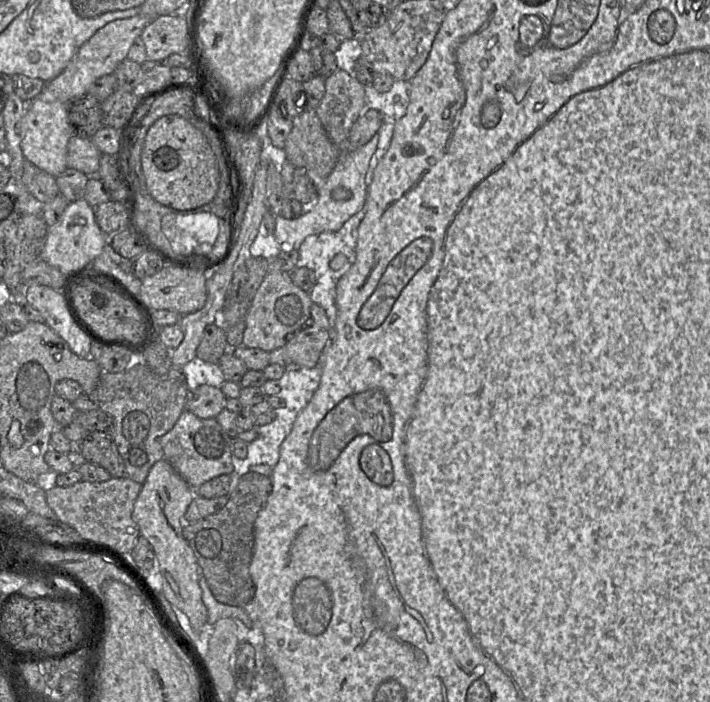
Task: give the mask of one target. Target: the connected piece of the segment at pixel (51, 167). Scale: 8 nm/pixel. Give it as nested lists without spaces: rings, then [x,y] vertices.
[[[37,97],[27,104],[20,122],[21,148],[25,159],[54,177],[67,168],[67,145],[72,136],[68,120],[68,104],[47,102]]]

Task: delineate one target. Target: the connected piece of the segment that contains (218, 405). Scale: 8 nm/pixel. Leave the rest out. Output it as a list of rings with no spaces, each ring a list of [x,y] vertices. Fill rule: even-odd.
[[[203,384],[195,390],[188,390],[185,409],[199,418],[216,418],[226,408],[226,401],[220,388]]]

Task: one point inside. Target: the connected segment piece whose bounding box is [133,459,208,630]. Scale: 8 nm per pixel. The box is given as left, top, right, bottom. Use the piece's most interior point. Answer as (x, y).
(159, 509)

